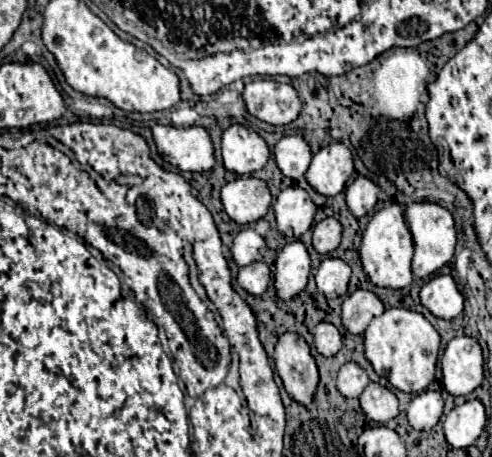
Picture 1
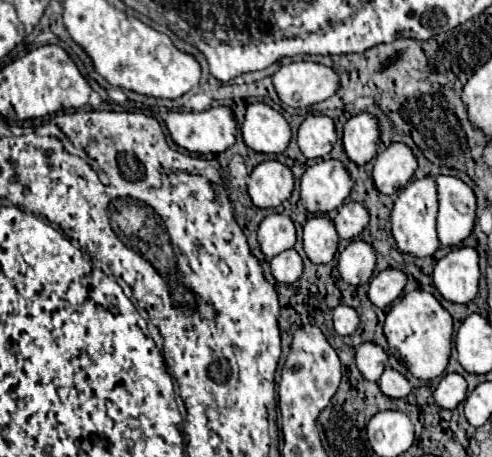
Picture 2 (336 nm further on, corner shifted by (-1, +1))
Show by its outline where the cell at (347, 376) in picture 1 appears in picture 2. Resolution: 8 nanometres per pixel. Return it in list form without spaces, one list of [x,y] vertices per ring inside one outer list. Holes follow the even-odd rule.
[[[364,342],[356,348],[356,366],[362,376],[370,382],[378,382],[384,368],[388,366],[388,354],[374,342]]]

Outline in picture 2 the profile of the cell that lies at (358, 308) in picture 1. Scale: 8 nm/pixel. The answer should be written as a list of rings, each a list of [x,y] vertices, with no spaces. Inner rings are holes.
[[[386,268],[370,280],[368,298],[378,308],[386,308],[402,294],[404,286],[406,286],[406,274],[396,268]]]

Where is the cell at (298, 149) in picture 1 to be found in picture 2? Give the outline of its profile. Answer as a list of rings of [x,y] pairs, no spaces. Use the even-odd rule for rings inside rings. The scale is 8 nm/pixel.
[[[308,114],[308,118],[302,122],[298,130],[298,146],[306,158],[328,156],[336,140],[336,124],[330,116]]]

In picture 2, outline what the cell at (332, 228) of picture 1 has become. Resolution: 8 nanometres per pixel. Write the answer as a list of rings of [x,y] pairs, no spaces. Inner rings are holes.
[[[346,202],[344,206],[338,208],[338,216],[334,218],[340,238],[346,240],[356,238],[368,226],[368,222],[370,222],[370,214],[360,202]]]

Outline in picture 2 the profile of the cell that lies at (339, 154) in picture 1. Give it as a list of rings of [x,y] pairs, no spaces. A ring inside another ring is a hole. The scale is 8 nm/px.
[[[362,112],[352,116],[344,126],[344,148],[352,162],[358,166],[370,162],[376,156],[380,142],[380,130],[376,116]]]

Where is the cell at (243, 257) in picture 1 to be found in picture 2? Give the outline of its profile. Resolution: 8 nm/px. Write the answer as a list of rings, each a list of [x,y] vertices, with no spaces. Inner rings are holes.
[[[270,214],[258,228],[258,242],[262,252],[272,258],[296,244],[296,228],[290,216]]]

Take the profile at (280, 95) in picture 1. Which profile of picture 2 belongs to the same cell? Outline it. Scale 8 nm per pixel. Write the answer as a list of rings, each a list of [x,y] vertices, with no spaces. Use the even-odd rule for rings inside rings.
[[[308,60],[282,66],[272,80],[280,100],[292,108],[308,108],[316,102],[324,102],[334,96],[340,86],[334,68]]]

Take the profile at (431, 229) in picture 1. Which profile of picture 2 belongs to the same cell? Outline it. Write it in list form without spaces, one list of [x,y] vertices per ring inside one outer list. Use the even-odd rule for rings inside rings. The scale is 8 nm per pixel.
[[[438,176],[438,238],[442,246],[456,246],[470,236],[476,220],[476,194],[456,176]]]

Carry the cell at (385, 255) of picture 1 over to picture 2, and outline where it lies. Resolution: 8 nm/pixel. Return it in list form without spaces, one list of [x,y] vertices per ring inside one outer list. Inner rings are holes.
[[[426,176],[408,182],[406,188],[398,194],[390,216],[392,236],[402,252],[410,252],[414,256],[432,256],[438,250],[440,242],[436,234],[436,212],[438,212],[438,192],[436,192],[434,178]]]

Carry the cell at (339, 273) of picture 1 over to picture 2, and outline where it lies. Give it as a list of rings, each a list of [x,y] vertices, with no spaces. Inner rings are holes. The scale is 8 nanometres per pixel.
[[[356,238],[352,240],[338,258],[338,270],[342,280],[348,284],[366,284],[376,268],[376,250],[372,244]]]

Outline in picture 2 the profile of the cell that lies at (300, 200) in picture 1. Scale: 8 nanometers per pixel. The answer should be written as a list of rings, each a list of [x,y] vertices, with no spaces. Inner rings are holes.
[[[320,160],[300,180],[300,196],[310,214],[326,214],[344,204],[354,188],[348,168],[340,160]]]

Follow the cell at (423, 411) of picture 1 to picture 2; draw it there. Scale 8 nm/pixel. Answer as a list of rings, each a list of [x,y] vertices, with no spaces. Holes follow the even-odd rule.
[[[456,372],[446,374],[440,380],[440,384],[438,384],[436,392],[434,392],[436,404],[442,406],[442,408],[448,408],[448,410],[456,408],[458,404],[462,404],[466,400],[466,388],[468,388],[468,384],[466,384],[464,376],[460,376]]]

